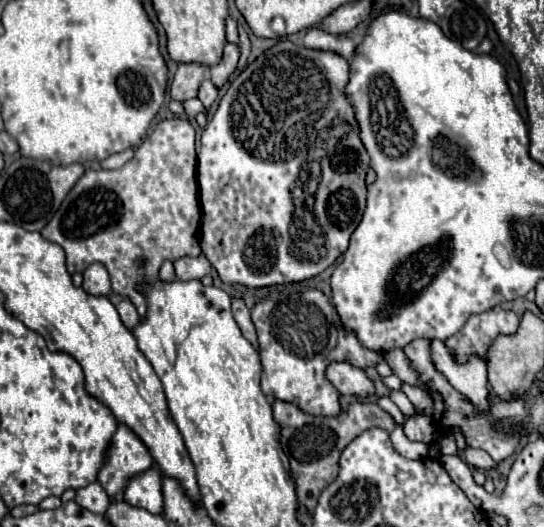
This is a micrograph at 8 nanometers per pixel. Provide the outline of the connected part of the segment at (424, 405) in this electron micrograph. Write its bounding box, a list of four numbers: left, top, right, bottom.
[402,384,432,416]

